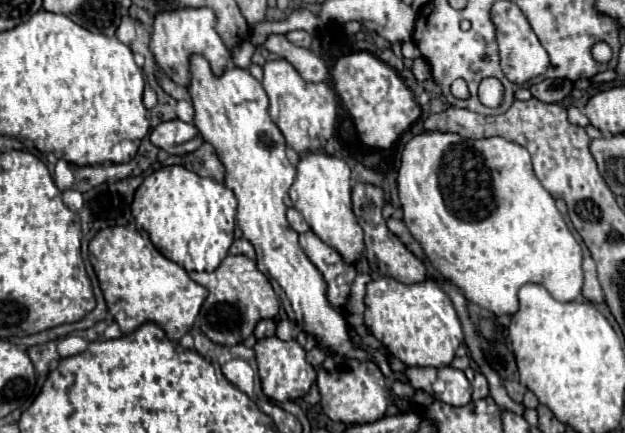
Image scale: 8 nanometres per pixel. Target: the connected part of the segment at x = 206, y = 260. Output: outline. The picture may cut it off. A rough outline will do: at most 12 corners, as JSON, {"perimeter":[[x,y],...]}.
{"perimeter":[[164,166],[132,216],[166,258],[214,272],[234,240],[236,196]]}

